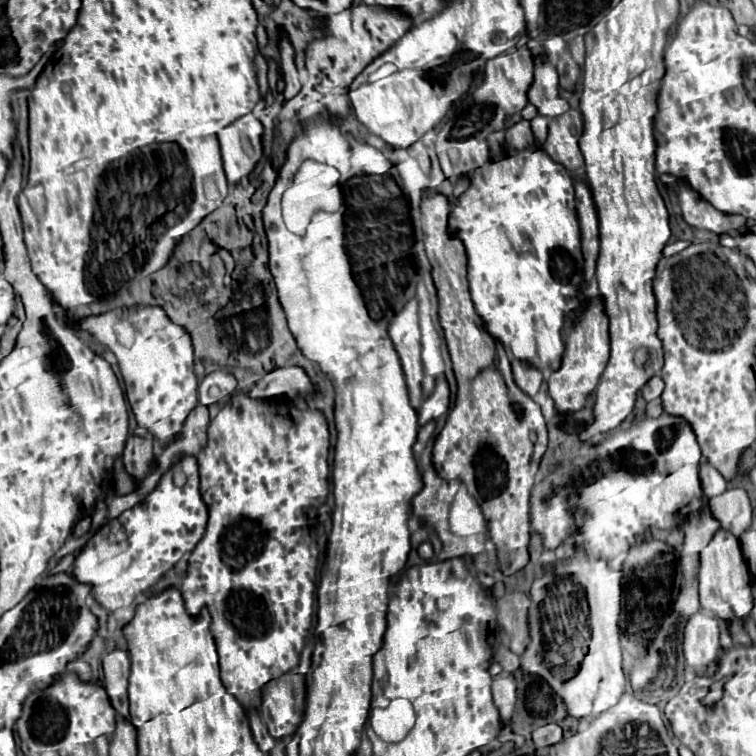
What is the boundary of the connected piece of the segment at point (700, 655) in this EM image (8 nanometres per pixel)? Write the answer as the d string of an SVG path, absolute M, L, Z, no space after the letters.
M694 613L684 629L684 655L686 665L696 675L702 675L706 667L718 657L720 651L720 621L706 613Z

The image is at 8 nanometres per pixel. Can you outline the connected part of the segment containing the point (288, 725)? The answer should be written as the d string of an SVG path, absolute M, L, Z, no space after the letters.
M286 673L272 679L262 689L260 716L274 739L290 737L304 715L306 685L304 675Z

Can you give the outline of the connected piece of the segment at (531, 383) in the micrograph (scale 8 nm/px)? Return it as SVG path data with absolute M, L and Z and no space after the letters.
M512 359L512 371L514 371L514 381L518 383L518 387L526 395L534 397L540 391L542 383L544 383L542 371L538 371L538 369L534 369L534 367L518 361L518 359Z

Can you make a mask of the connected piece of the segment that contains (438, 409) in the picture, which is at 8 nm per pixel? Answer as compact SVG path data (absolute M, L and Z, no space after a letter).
M438 379L434 393L418 409L418 423L420 423L420 427L430 423L430 421L436 421L438 417L442 417L448 411L448 405L450 405L448 383L444 379Z

